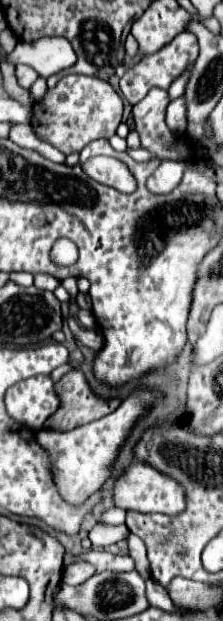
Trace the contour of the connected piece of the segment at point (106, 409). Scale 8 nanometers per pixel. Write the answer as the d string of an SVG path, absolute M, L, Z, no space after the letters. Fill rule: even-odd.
M80 369L68 371L56 383L56 393L60 393L62 399L60 409L44 425L46 429L54 429L54 431L70 431L78 425L96 421L112 413L120 405L120 399L98 397Z

